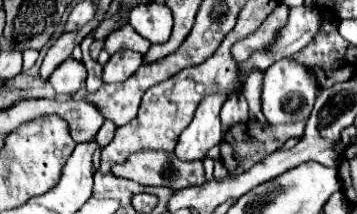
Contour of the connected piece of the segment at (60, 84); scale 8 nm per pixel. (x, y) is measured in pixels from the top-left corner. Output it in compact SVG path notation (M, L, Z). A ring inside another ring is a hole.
M68 57L56 71L54 75L48 79L50 85L54 87L56 95L74 95L78 91L84 89L86 83L86 67L82 61L76 61L72 57Z

